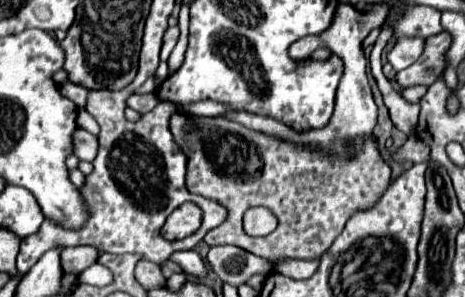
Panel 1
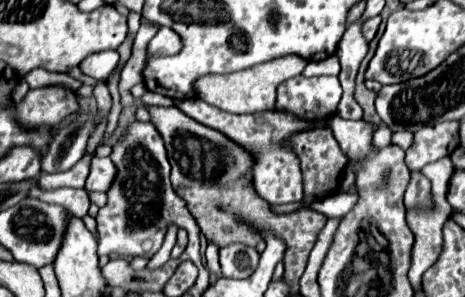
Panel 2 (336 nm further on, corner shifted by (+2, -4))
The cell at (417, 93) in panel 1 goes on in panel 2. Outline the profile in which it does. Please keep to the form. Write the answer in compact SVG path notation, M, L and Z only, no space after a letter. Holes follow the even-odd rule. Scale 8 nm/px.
M396 132L396 134L392 134L392 144L394 146L398 146L398 148L402 148L402 150L406 150L406 148L410 148L410 144L412 144L412 132Z

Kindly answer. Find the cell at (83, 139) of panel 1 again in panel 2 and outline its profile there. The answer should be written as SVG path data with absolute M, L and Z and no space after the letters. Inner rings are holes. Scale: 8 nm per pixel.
M94 156L92 160L92 170L86 180L84 190L86 192L108 192L112 182L116 178L116 166L110 158L98 158Z

